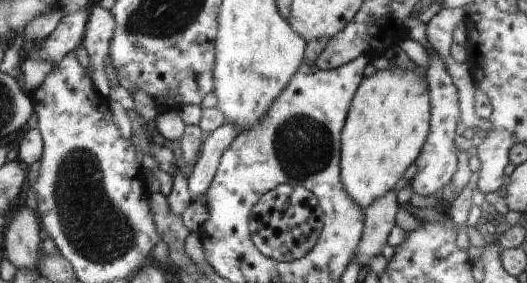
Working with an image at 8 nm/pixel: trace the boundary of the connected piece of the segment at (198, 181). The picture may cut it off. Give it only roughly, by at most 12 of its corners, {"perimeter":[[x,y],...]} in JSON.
{"perimeter":[[225,123],[203,142],[187,178],[192,200],[206,195],[224,150],[239,132]]}

